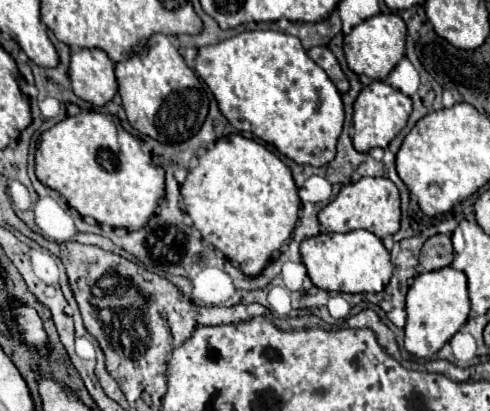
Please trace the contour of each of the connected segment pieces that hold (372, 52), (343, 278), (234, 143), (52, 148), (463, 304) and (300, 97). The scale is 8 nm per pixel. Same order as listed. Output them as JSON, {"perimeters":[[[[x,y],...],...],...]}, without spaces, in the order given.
{"perimeters":[[[[398,14],[372,16],[344,36],[344,54],[350,70],[354,70],[356,74],[366,74],[372,80],[386,80],[392,68],[404,58],[404,52],[406,52],[406,24]]],[[[352,230],[346,234],[318,234],[300,244],[300,254],[310,280],[328,292],[378,294],[392,278],[390,252],[384,248],[382,240],[368,230]]],[[[240,134],[220,138],[212,150],[206,150],[206,154],[198,158],[198,166],[188,172],[188,178],[180,186],[180,190],[186,206],[184,210],[192,218],[194,228],[200,232],[200,236],[208,244],[218,248],[248,278],[260,276],[268,266],[272,254],[278,252],[282,244],[292,236],[302,206],[290,168],[274,152]]],[[[94,110],[82,112],[78,116],[68,116],[42,134],[36,150],[36,176],[44,186],[60,192],[66,202],[84,218],[94,218],[98,224],[106,224],[112,228],[144,228],[150,216],[156,212],[158,200],[164,196],[164,170],[160,166],[154,166],[150,156],[142,152],[140,140],[118,126],[118,122],[110,114]]],[[[452,266],[434,272],[422,272],[406,294],[406,338],[404,348],[418,359],[434,356],[464,324],[470,312],[470,300],[466,290],[466,276]]],[[[246,30],[220,44],[200,48],[194,70],[208,84],[218,100],[220,112],[236,130],[250,132],[256,138],[272,144],[296,164],[312,164],[320,168],[334,160],[344,124],[342,98],[332,80],[328,80],[328,74],[308,56],[296,36],[274,30]]]]}

